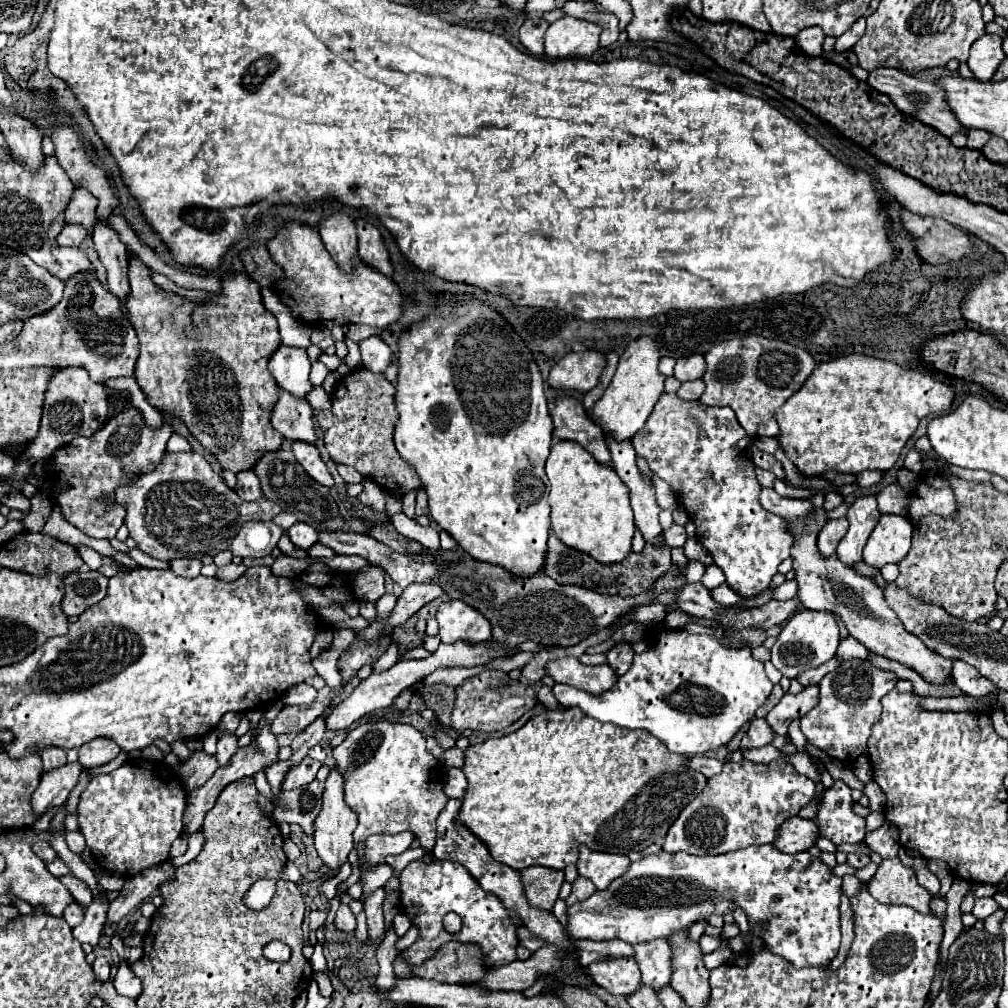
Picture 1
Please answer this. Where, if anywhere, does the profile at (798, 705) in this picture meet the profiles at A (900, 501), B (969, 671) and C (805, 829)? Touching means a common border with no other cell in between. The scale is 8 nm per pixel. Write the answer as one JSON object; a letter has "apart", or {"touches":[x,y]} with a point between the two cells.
{"A":"apart","B":"apart","C":"apart"}

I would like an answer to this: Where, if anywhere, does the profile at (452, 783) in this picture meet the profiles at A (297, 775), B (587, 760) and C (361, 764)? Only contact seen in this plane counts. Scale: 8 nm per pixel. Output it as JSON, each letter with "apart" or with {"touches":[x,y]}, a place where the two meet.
{"A":"apart","B":{"touches":[466,782]},"C":{"touches":[442,783]}}

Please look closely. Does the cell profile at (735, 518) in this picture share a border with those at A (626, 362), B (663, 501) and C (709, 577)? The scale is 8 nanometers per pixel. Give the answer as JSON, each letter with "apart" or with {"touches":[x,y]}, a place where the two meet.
{"A":{"touches":[649,416]},"B":{"touches":[667,485]},"C":{"touches":[721,569]}}

